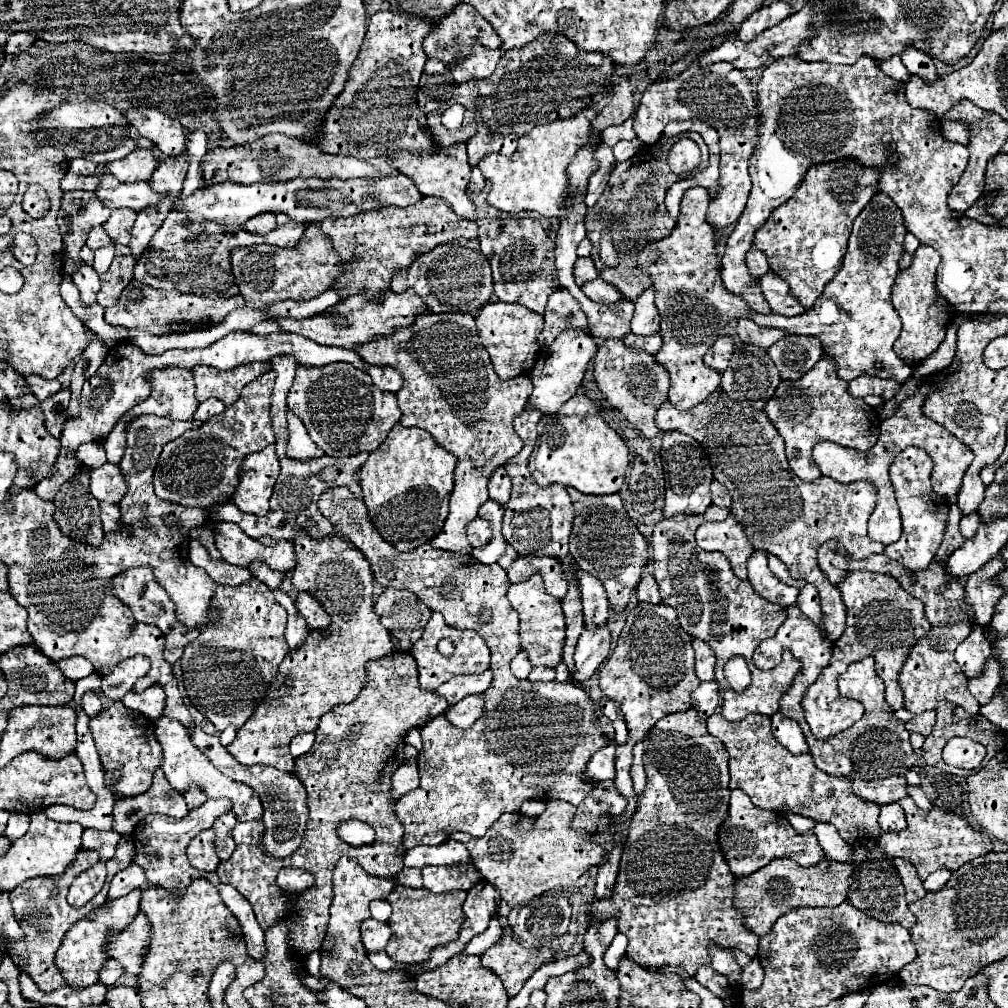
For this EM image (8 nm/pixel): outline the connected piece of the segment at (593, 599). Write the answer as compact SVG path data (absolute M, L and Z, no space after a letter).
M574 564L574 578L578 582L586 624L608 622L610 604L608 604L608 594L604 590L602 582L598 578L594 578L592 574L586 574L578 564Z

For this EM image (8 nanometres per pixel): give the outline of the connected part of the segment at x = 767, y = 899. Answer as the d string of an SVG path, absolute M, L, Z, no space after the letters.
M776 858L764 868L736 878L734 882L734 898L732 904L738 912L742 912L744 926L764 936L772 930L776 918L790 912L792 908L800 906L838 906L846 900L846 890L850 886L850 874L852 866L848 862L834 862L830 858L824 858L822 862L804 868L798 862L792 862L790 858Z

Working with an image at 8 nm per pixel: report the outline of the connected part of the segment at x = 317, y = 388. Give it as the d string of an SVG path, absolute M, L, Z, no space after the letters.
M344 362L322 368L298 366L294 384L288 392L288 408L302 418L310 438L332 456L376 450L386 440L390 428L400 420L396 394L382 392L364 370Z

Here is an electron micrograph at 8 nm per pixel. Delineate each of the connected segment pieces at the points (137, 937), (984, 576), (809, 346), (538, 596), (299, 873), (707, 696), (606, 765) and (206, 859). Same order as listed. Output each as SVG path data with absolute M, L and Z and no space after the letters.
M140 912L124 932L116 934L110 940L110 946L108 946L110 958L116 958L128 974L140 974L144 952L152 942L150 932L152 932L150 922L146 914Z
M994 556L984 568L980 568L978 572L970 574L966 578L964 590L966 590L966 602L970 602L970 606L974 606L976 612L976 622L980 626L986 626L986 622L990 622L990 610L994 606L994 602L998 602L998 598L1004 594L1000 586L996 586L994 576L1004 568L1004 562L1000 556Z
M786 336L768 348L768 356L776 364L784 380L800 378L822 356L822 342L814 336Z
M538 572L524 582L512 584L508 588L508 600L512 608L520 614L520 644L522 650L528 654L530 664L554 668L562 660L564 646L564 614L560 608L560 600L544 592L544 582Z
M282 868L276 876L276 886L290 898L304 894L310 886L314 886L314 874L304 868Z
M712 680L712 682L702 682L694 692L692 692L692 708L696 708L698 712L698 718L708 718L710 714L716 712L716 706L720 702L720 696L718 696L718 684Z
M608 744L604 750L600 750L598 754L594 754L594 758L590 758L588 762L588 778L592 782L602 782L602 780L612 780L616 776L616 756L614 756L616 744Z
M204 830L188 844L188 862L206 872L214 872L218 866L218 856L214 852L214 832Z

